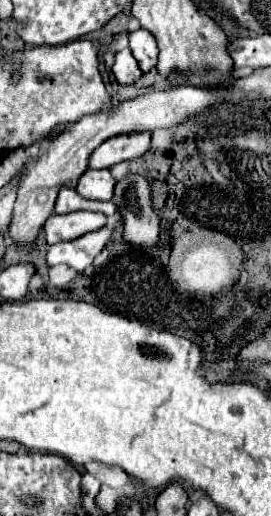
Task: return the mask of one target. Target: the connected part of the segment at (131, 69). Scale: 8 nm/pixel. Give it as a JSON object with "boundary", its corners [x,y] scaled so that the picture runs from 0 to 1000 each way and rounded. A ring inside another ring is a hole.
{"boundary":[[[454,95],[439,103],[424,103],[424,122],[410,130],[424,153],[446,161],[446,165],[491,165],[513,149],[520,149],[520,134],[506,130],[506,118],[498,110],[483,107],[483,95]]]}

